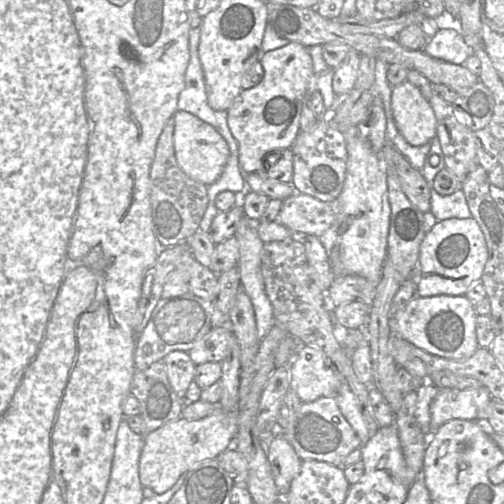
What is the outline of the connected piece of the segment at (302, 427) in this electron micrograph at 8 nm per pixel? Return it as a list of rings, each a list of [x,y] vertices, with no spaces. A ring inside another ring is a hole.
[[[335,396],[303,403],[294,413],[284,438],[302,460],[317,460],[344,468],[344,460],[362,445],[361,439],[341,413]]]

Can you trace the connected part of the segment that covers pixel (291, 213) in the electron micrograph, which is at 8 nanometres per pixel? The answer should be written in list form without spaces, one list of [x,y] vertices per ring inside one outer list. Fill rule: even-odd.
[[[295,194],[282,201],[277,222],[294,234],[319,237],[333,223],[331,203],[305,194]]]

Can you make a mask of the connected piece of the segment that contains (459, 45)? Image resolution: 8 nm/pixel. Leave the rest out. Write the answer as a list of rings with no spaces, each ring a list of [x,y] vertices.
[[[439,28],[429,37],[422,50],[429,56],[452,64],[462,65],[472,54],[460,31],[454,28]]]

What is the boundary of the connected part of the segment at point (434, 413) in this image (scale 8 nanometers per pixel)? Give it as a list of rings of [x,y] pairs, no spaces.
[[[484,386],[474,389],[440,389],[430,404],[430,432],[452,419],[487,423],[487,406],[493,399]]]

